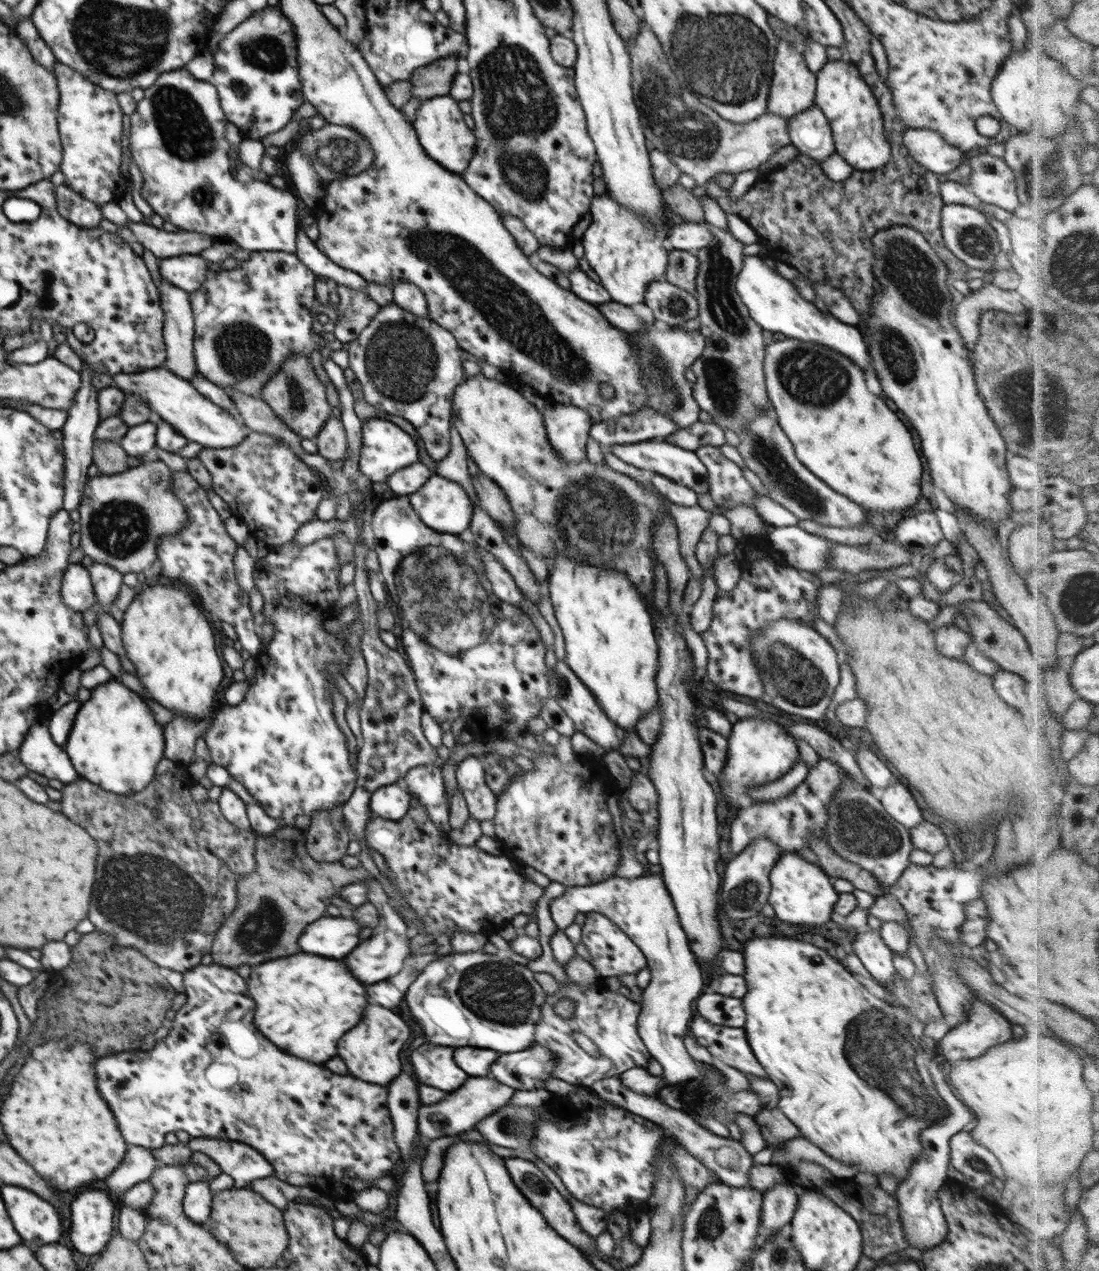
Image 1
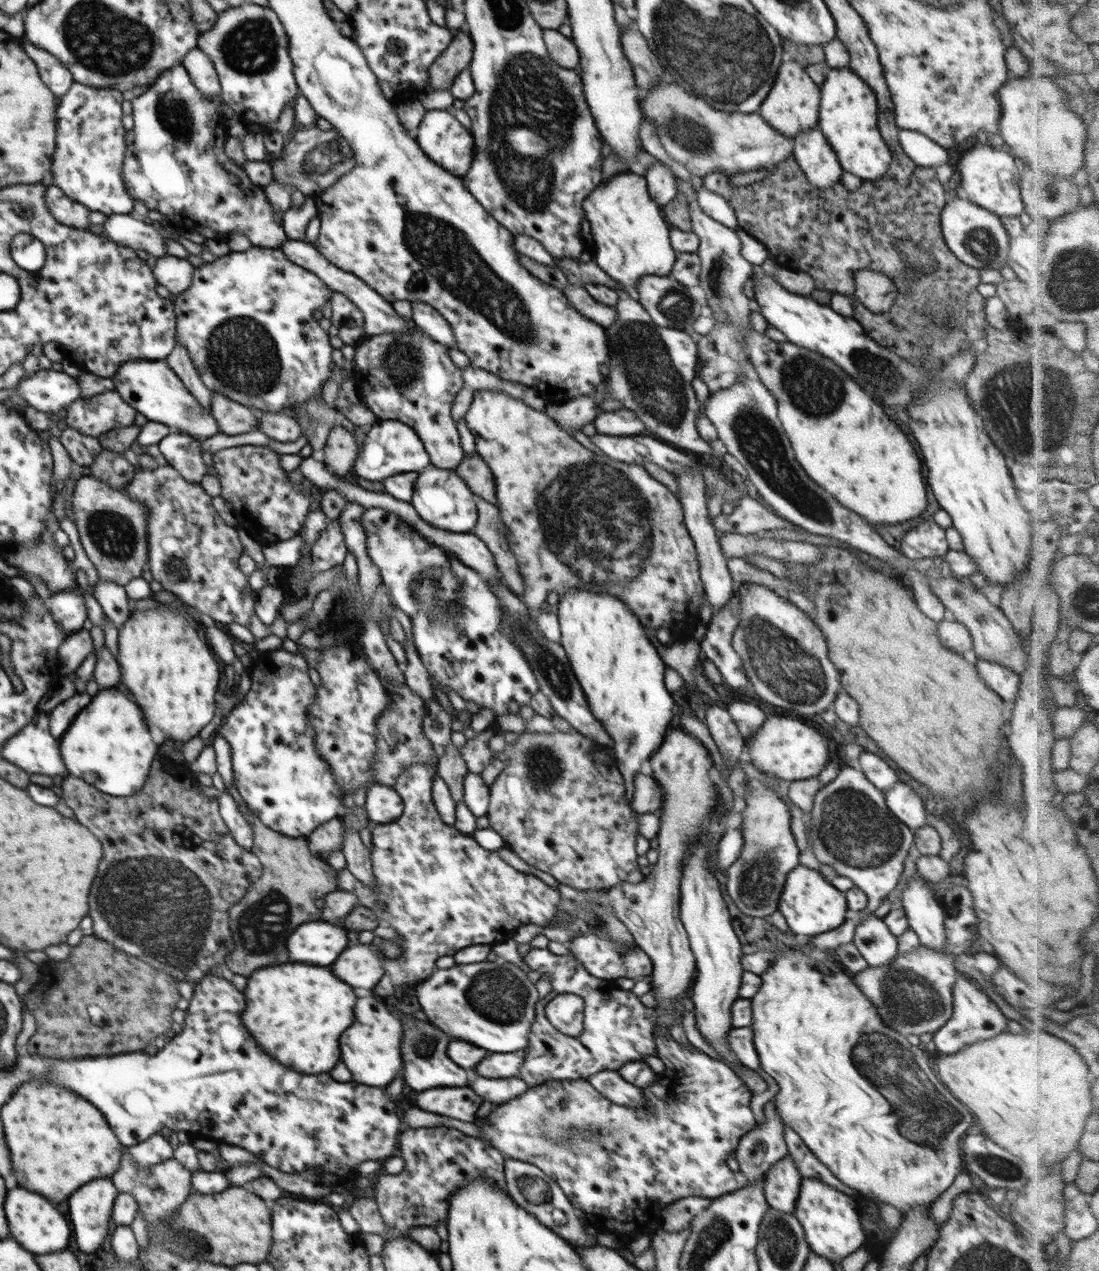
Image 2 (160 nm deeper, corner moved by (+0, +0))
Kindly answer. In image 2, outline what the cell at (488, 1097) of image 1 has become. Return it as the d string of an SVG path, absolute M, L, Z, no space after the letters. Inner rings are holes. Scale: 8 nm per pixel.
M476 1078L472 1088L478 1096L482 1096L486 1102L492 1102L492 1104L508 1102L508 1100L512 1100L528 1090L526 1082L520 1078L506 1078L506 1080L502 1080L502 1078L500 1080Z

